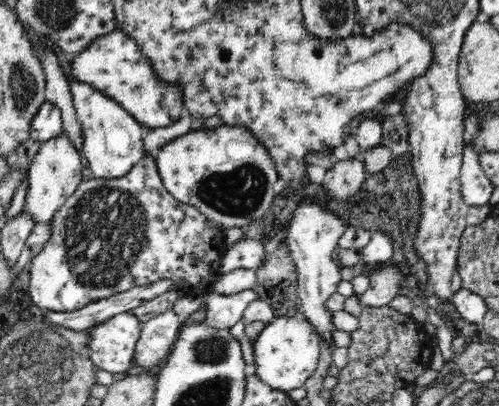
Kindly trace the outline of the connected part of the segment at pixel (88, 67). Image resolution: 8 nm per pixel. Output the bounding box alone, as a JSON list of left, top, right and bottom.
[71,29,185,128]

